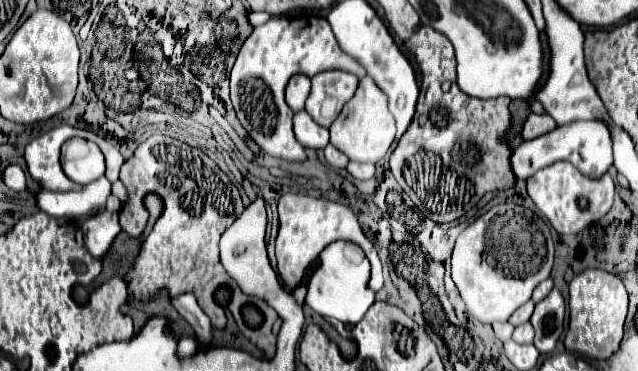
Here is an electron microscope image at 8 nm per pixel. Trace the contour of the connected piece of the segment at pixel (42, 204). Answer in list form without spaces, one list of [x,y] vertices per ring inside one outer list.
[[[99,177],[97,181],[87,183],[81,191],[49,191],[39,189],[37,207],[47,215],[59,219],[79,219],[85,215],[95,215],[105,207],[107,197],[111,195],[111,183],[107,177]]]

